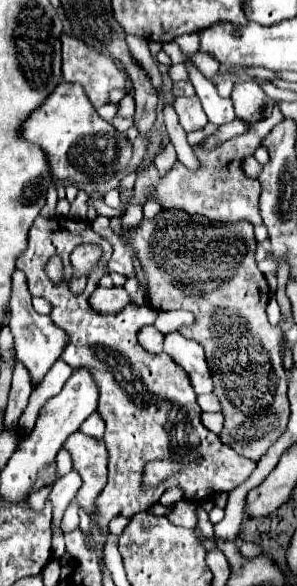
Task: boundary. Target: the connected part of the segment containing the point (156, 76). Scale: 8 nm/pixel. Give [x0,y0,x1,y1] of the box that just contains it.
[125,36,163,100]

